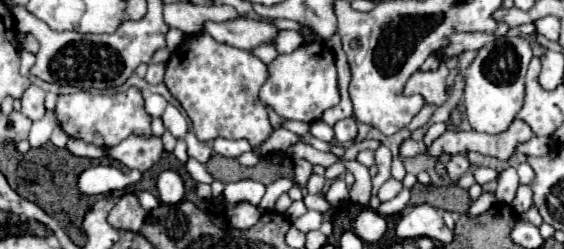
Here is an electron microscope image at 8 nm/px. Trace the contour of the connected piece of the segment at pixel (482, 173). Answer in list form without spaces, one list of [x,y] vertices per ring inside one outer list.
[[[478,168],[476,172],[474,172],[474,176],[476,176],[476,182],[478,184],[486,184],[486,182],[492,182],[492,180],[498,180],[498,172],[496,170],[492,170],[492,168]]]

